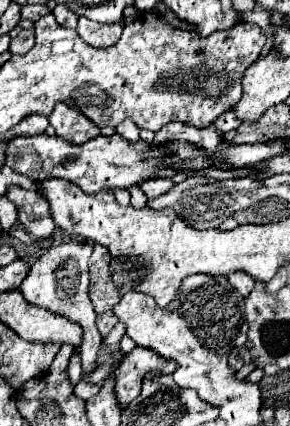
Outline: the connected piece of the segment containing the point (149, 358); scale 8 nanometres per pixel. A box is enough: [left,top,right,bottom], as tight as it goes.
[115,347,177,409]

